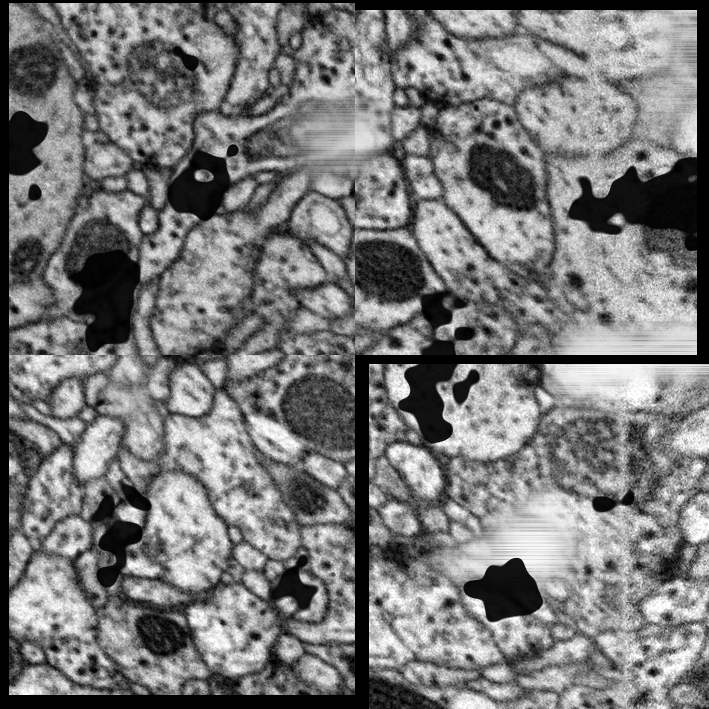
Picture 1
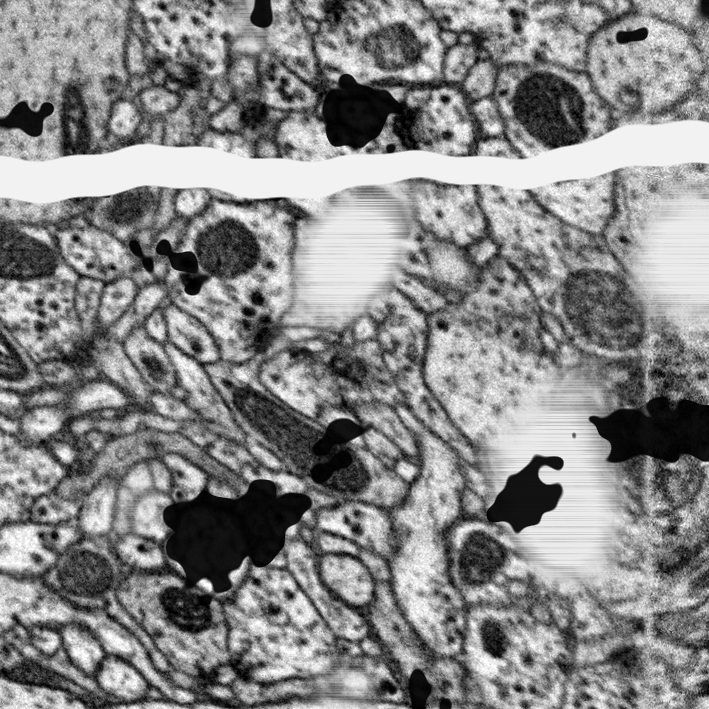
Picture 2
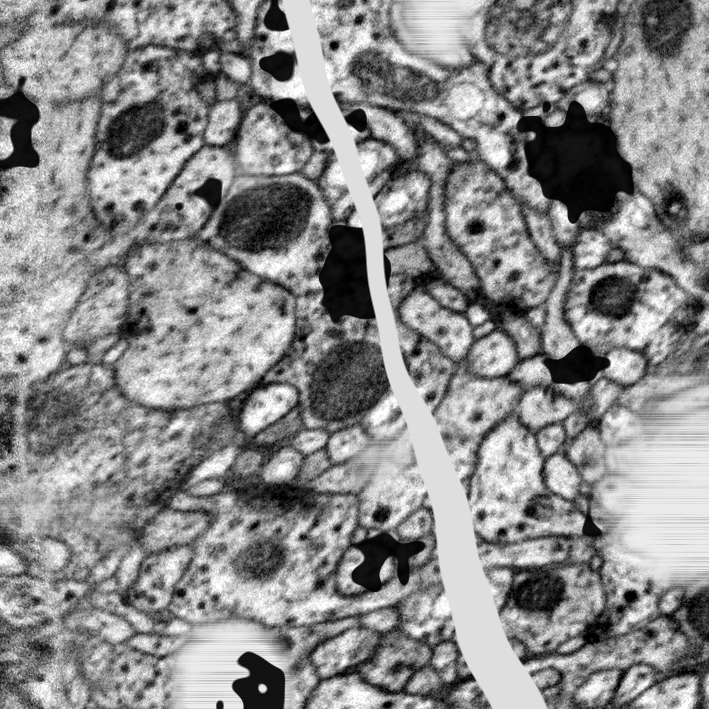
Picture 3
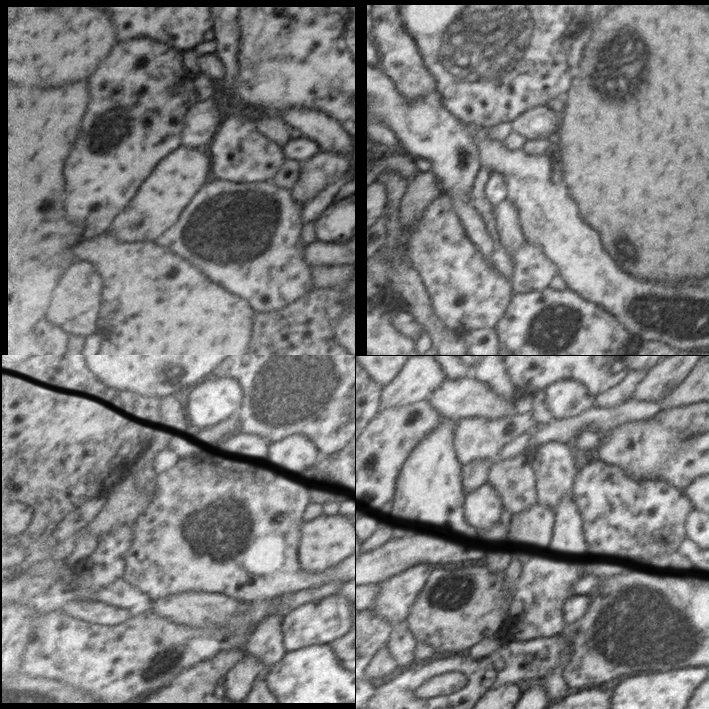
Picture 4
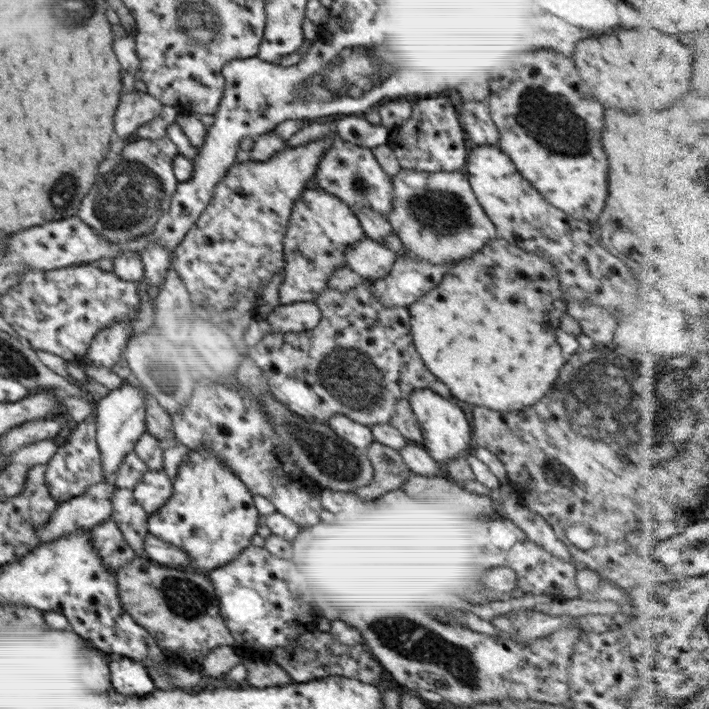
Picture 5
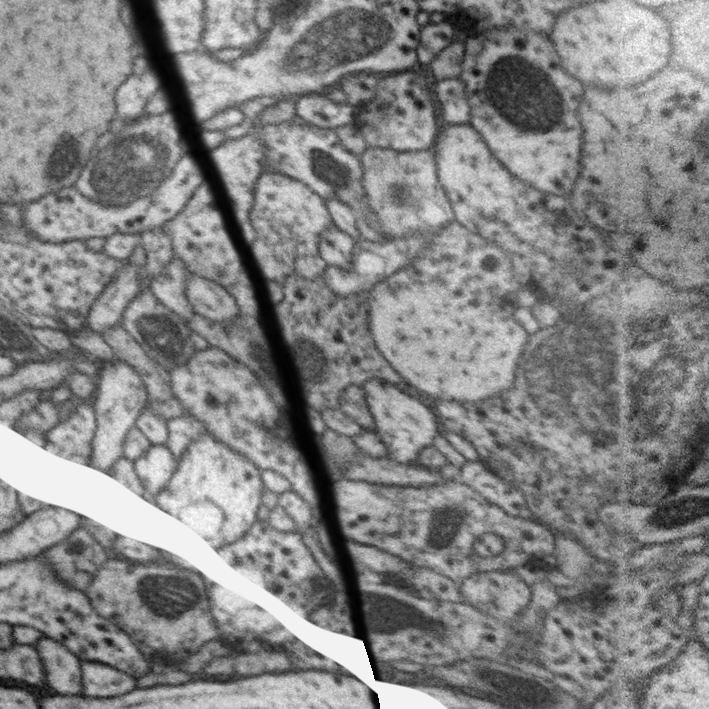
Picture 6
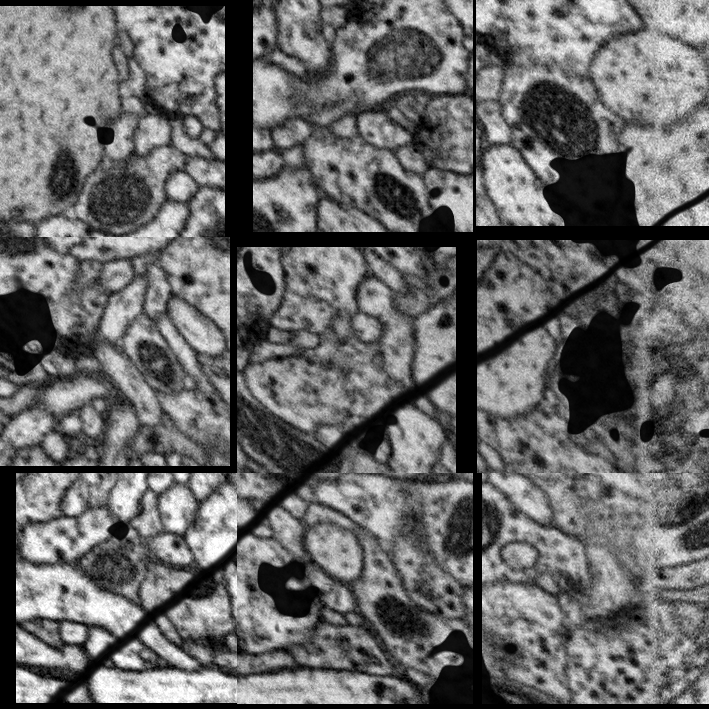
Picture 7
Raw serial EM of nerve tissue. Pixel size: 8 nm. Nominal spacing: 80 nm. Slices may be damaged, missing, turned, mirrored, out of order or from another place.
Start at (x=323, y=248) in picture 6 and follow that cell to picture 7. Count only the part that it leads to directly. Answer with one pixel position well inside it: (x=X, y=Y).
(x=398, y=344)

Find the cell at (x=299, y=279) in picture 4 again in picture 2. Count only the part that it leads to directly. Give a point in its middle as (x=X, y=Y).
(x=454, y=214)

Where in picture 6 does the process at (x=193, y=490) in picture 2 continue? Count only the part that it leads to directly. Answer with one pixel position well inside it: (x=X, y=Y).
(x=184, y=430)

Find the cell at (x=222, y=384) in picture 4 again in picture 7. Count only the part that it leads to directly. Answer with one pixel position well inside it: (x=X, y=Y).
(x=416, y=440)

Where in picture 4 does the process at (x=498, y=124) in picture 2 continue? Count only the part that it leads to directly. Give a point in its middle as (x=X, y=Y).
(x=201, y=120)

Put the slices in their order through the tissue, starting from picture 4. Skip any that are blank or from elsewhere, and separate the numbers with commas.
4, 3, 1, 5, 6, 7, 2

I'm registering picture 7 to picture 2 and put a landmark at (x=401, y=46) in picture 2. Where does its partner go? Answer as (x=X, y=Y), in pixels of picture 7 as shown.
(x=421, y=52)

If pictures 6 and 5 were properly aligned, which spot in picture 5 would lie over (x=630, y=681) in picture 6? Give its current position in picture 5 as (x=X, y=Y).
(x=654, y=708)

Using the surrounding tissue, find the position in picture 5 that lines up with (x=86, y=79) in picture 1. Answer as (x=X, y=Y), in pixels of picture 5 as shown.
(x=121, y=25)

